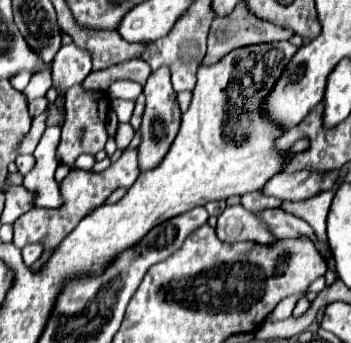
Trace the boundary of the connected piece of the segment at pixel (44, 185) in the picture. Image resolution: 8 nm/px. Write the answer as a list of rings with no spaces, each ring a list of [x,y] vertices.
[[[61,124],[45,128],[45,132],[33,152],[33,156],[37,158],[37,164],[23,180],[23,186],[35,196],[35,206],[57,208],[63,204],[61,194],[59,194],[59,184],[53,178],[55,168],[59,166],[59,162],[55,158],[59,134],[61,134]]]

